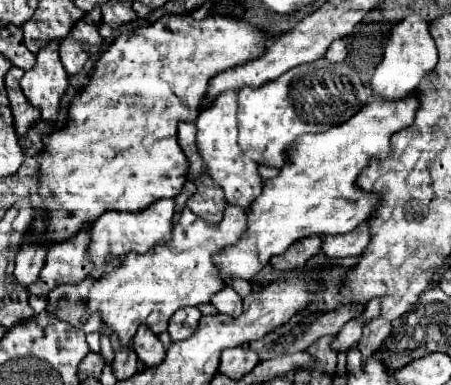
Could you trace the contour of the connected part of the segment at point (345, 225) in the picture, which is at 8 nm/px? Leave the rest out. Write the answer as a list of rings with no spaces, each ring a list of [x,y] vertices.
[[[371,94],[371,102],[367,108],[353,116],[353,120],[347,120],[345,124],[337,128],[329,128],[319,134],[305,134],[299,136],[293,144],[287,148],[287,164],[279,170],[279,174],[271,180],[263,182],[263,192],[253,200],[253,204],[247,210],[247,230],[237,240],[237,244],[231,244],[217,252],[213,262],[217,264],[217,270],[221,272],[221,280],[225,284],[231,284],[231,280],[241,278],[247,282],[255,282],[259,272],[269,264],[269,260],[277,254],[283,254],[293,242],[307,238],[307,236],[327,236],[327,234],[347,234],[353,228],[357,228],[361,222],[369,218],[369,212],[379,204],[379,196],[365,194],[355,186],[355,178],[359,176],[361,168],[369,164],[369,158],[385,158],[391,150],[391,136],[399,132],[401,128],[409,126],[413,122],[415,112],[419,108],[417,96],[411,94],[405,100],[385,102],[377,94]]]

